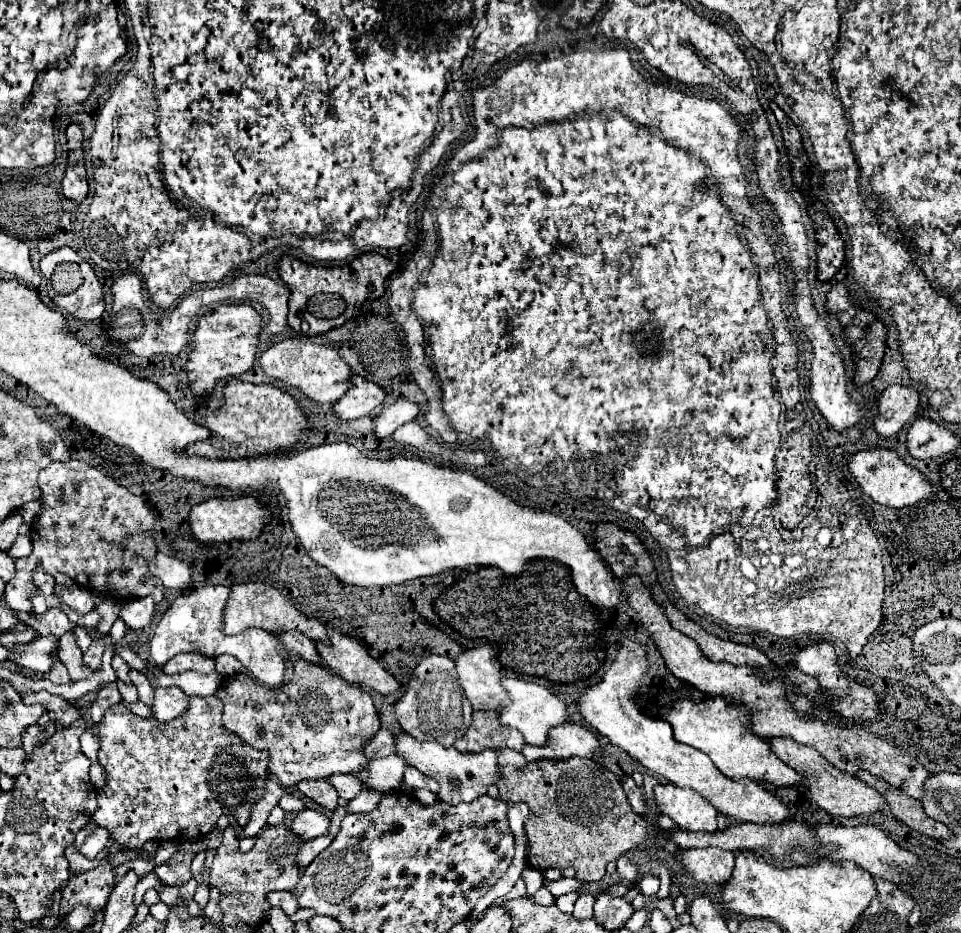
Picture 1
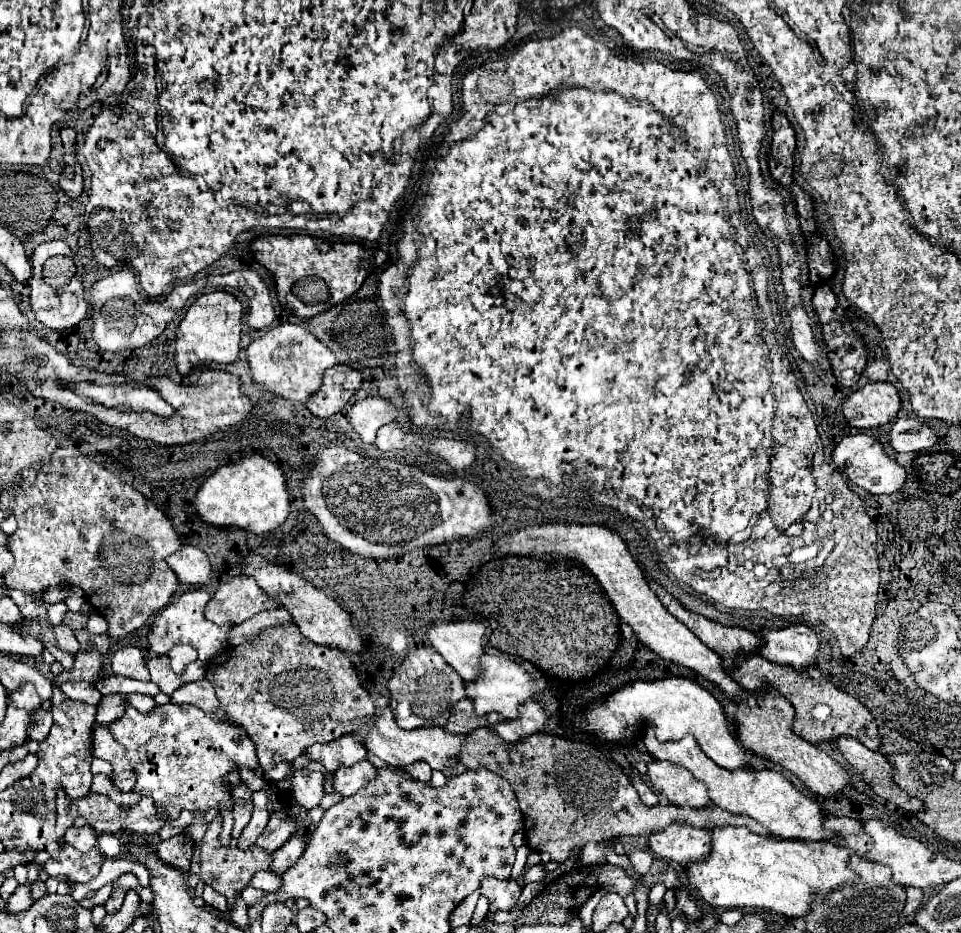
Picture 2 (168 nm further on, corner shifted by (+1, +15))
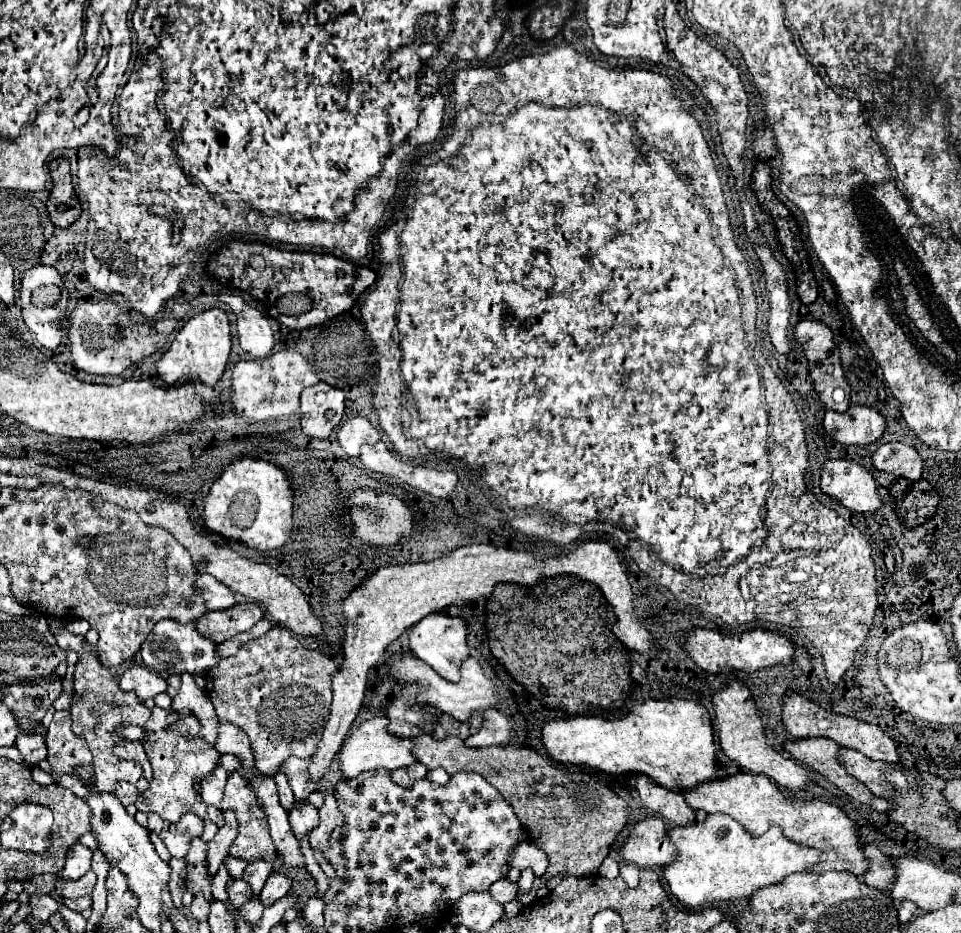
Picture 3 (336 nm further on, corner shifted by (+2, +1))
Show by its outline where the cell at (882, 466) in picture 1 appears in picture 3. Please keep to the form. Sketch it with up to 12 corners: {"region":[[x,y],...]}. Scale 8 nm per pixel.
{"region":[[826,461],[820,489],[850,511],[882,507],[872,473]]}

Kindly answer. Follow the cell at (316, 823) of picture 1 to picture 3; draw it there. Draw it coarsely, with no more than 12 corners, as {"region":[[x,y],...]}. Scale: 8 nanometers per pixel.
{"region":[[266,861],[250,863],[244,881],[252,895],[260,895],[272,865]]}

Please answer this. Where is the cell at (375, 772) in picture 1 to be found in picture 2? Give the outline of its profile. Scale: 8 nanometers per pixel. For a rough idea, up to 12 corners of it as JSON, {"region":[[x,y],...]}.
{"region":[[359,761],[335,771],[333,789],[343,797],[357,793],[377,767]]}

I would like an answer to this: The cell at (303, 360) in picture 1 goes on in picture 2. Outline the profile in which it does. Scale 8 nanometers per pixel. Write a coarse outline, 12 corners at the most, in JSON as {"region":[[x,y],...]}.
{"region":[[301,325],[247,347],[253,381],[303,403],[333,351]]}

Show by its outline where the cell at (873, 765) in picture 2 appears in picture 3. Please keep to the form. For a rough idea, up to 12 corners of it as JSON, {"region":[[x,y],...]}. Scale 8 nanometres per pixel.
{"region":[[832,739],[784,741],[802,765],[824,775],[856,801],[880,813],[890,801],[874,797],[866,785],[836,761]]}

